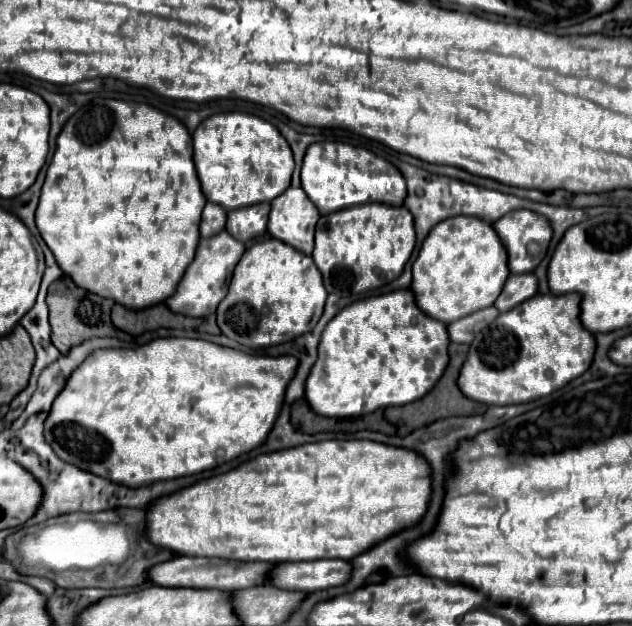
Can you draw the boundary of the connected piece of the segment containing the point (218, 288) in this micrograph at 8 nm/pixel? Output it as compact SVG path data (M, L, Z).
M227 230L219 232L217 236L211 238L201 238L199 248L197 248L197 256L191 262L191 266L187 268L183 280L177 286L177 292L167 300L167 306L183 316L195 316L195 318L203 318L209 316L217 310L219 302L225 298L229 282L231 282L231 274L239 262L239 258L245 252L245 244L235 240Z

